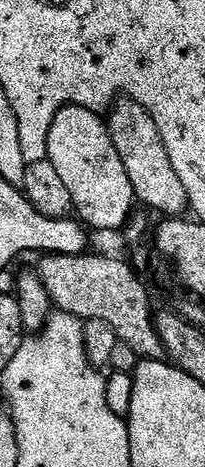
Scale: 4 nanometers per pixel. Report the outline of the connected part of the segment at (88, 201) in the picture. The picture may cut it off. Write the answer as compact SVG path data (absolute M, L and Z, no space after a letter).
M67 106L59 113L55 113L55 121L51 121L47 149L49 163L55 165L63 185L67 185L67 193L71 193L76 218L94 232L117 231L120 227L122 230L134 214L135 196L131 181L127 177L127 169L119 157L119 149L115 149L115 141L111 141L108 122L98 112L89 111L86 107Z

